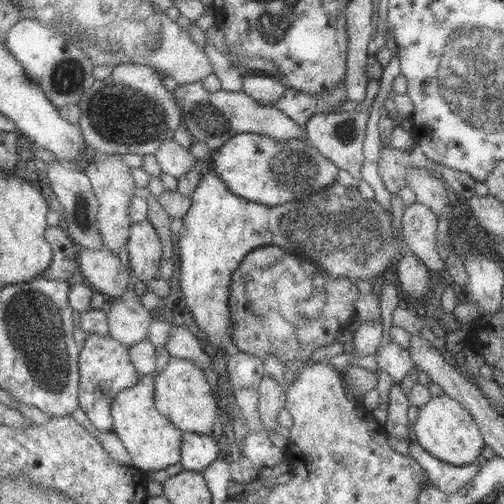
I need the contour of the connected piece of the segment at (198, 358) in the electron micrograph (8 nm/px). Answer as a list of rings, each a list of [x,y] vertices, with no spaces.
[[[172,328],[165,347],[171,357],[188,360],[202,371],[212,366],[212,358],[202,350],[202,344],[198,342],[198,338],[186,328]]]

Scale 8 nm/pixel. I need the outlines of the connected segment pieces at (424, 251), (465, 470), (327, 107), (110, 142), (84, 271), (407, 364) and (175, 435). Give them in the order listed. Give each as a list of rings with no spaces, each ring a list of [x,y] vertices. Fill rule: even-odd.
[[[416,201],[406,206],[401,220],[402,240],[431,272],[434,280],[447,276],[444,261],[436,247],[438,218],[425,204]]]
[[[414,436],[408,442],[408,454],[412,455],[412,458],[420,464],[426,477],[426,485],[436,486],[438,490],[446,494],[456,493],[457,490],[470,483],[482,469],[482,460],[470,465],[453,466],[428,455]]]
[[[338,81],[326,93],[308,94],[298,89],[288,88],[275,102],[274,106],[291,118],[300,129],[306,127],[308,119],[313,114],[328,114],[342,102],[348,99],[346,81]]]
[[[124,63],[116,65],[112,75],[106,79],[96,79],[79,102],[81,117],[79,126],[83,130],[83,138],[92,154],[141,154],[154,155],[163,142],[174,139],[174,133],[183,122],[183,111],[176,104],[173,91],[164,87],[159,72],[148,65]]]
[[[78,246],[79,272],[85,283],[105,294],[110,300],[122,298],[131,284],[130,267],[122,265],[120,257],[114,251],[106,248],[90,250]]]
[[[384,342],[374,355],[378,369],[384,370],[392,378],[393,383],[401,383],[403,378],[416,368],[409,352],[396,343]]]
[[[144,375],[135,386],[120,393],[111,407],[111,415],[114,416],[115,421],[113,433],[120,437],[130,453],[132,467],[145,473],[164,470],[181,462],[183,432],[178,430],[168,418],[158,413],[154,396],[155,378]]]

